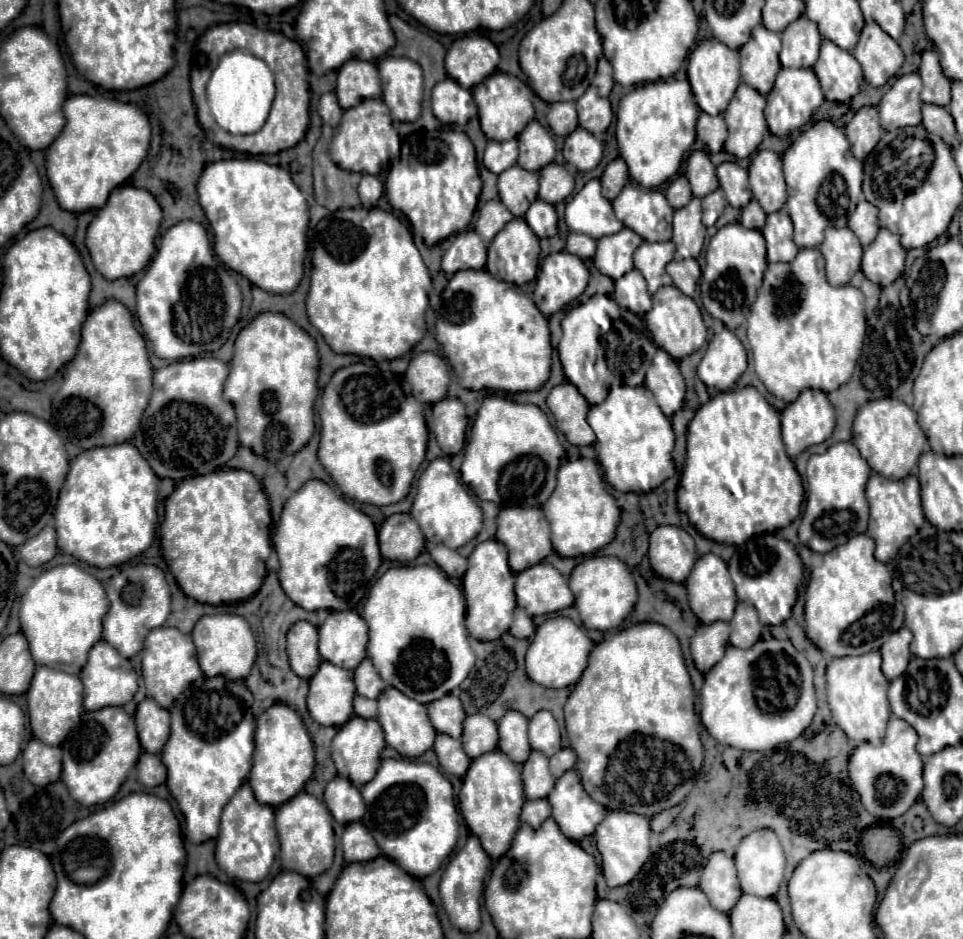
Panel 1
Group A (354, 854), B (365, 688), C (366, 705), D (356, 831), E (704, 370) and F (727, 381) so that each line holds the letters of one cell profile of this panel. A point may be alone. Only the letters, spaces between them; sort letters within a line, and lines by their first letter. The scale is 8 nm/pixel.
A D
B
C
E F

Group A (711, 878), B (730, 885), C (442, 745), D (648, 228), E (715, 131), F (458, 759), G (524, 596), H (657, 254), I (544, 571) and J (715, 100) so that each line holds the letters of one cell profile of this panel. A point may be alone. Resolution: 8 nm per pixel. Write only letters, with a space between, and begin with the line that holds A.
A B
C F
D
E
G I
H
J

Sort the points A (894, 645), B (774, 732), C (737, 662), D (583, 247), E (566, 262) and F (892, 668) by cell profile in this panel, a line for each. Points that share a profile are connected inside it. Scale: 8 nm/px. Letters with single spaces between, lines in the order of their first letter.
A F
B C
D
E

